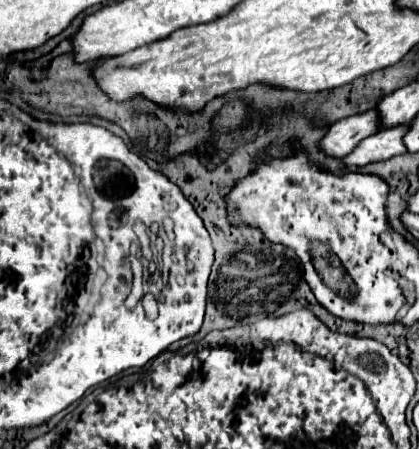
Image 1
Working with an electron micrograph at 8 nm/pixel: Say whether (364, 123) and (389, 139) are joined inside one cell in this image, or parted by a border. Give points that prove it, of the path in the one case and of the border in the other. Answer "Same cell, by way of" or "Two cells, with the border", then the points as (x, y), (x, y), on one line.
Two cells, with the border (343, 159), (360, 145), (365, 138), (368, 138), (371, 134), (376, 134), (380, 129)

